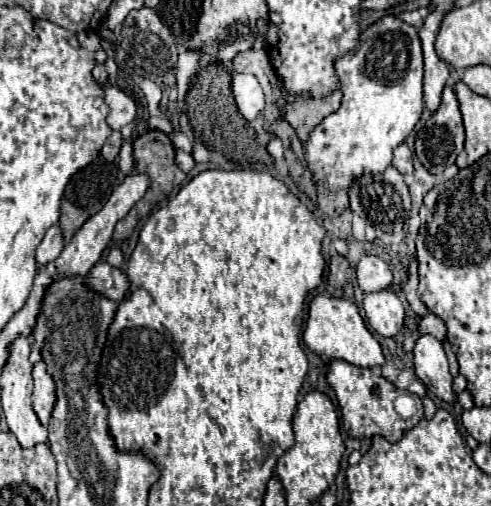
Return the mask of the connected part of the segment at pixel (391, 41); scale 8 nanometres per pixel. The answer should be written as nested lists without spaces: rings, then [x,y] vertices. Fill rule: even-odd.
[[[381,17],[373,25],[361,31],[359,45],[355,53],[341,55],[335,59],[335,73],[339,79],[339,89],[343,93],[341,105],[335,111],[335,115],[327,115],[317,123],[309,139],[303,143],[307,169],[313,175],[313,181],[317,185],[319,193],[319,207],[325,215],[337,217],[347,209],[349,197],[347,187],[363,175],[369,173],[383,173],[393,159],[393,149],[407,139],[407,135],[413,131],[415,123],[421,117],[423,111],[423,51],[421,41],[417,35],[417,29],[413,25],[407,25],[405,21],[397,17]]]

